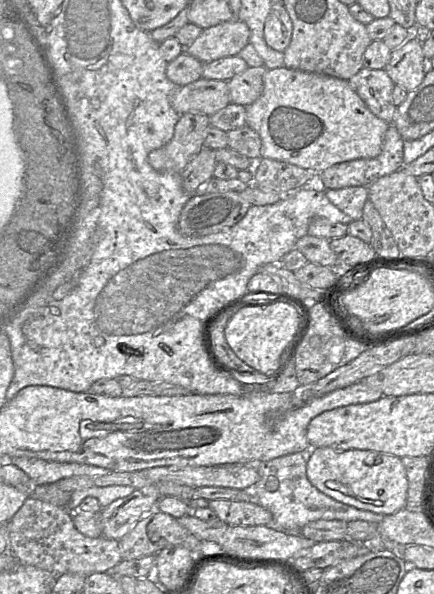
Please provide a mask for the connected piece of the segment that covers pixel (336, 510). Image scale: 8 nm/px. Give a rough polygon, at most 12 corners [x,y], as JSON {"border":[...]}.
{"border":[[308,452],[256,463],[252,499],[299,534],[320,519],[379,523],[319,491]]}

